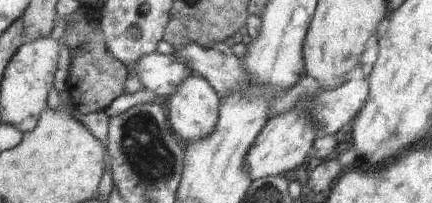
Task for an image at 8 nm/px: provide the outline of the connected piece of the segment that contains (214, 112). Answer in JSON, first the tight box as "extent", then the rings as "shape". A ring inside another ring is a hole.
{"extent":[164,72,219,143],"shape":[[[192,72],[189,76],[186,76],[178,84],[176,92],[164,103],[169,112],[168,121],[171,130],[182,143],[205,138],[212,132],[212,128],[216,126],[218,121],[219,95],[206,78],[199,76],[197,73]]]}

